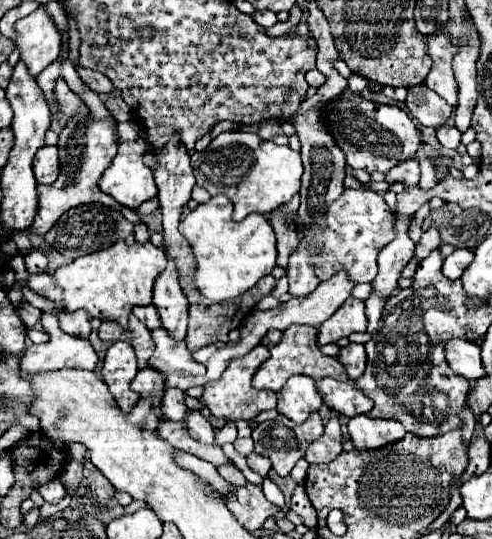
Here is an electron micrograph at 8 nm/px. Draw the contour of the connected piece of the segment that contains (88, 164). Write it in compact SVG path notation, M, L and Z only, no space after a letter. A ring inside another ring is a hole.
M73 116L69 120L69 124L65 126L65 130L61 132L59 138L59 156L61 156L61 174L53 184L37 184L37 202L39 202L39 210L37 210L37 218L33 220L33 226L25 230L25 234L45 234L69 208L81 206L81 204L93 204L93 202L101 202L103 206L115 208L130 222L142 223L139 215L132 209L117 206L117 202L113 202L113 198L109 198L107 194L103 194L97 188L97 182L101 178L101 174L107 170L107 166L111 164L111 160L117 154L117 142L115 142L115 120L107 118L107 120L85 120L83 116Z

